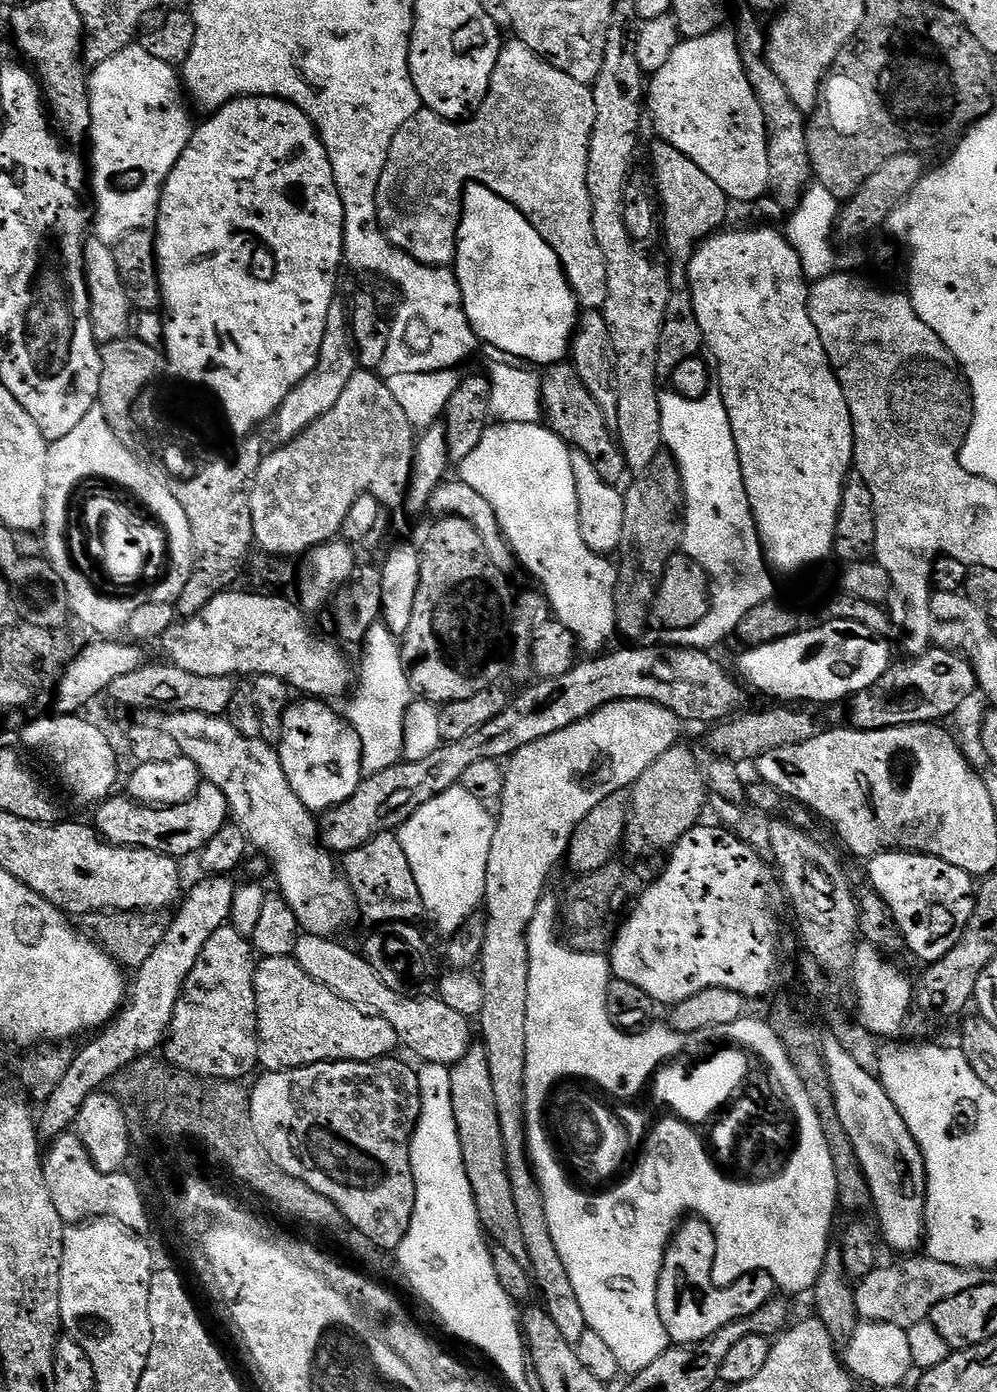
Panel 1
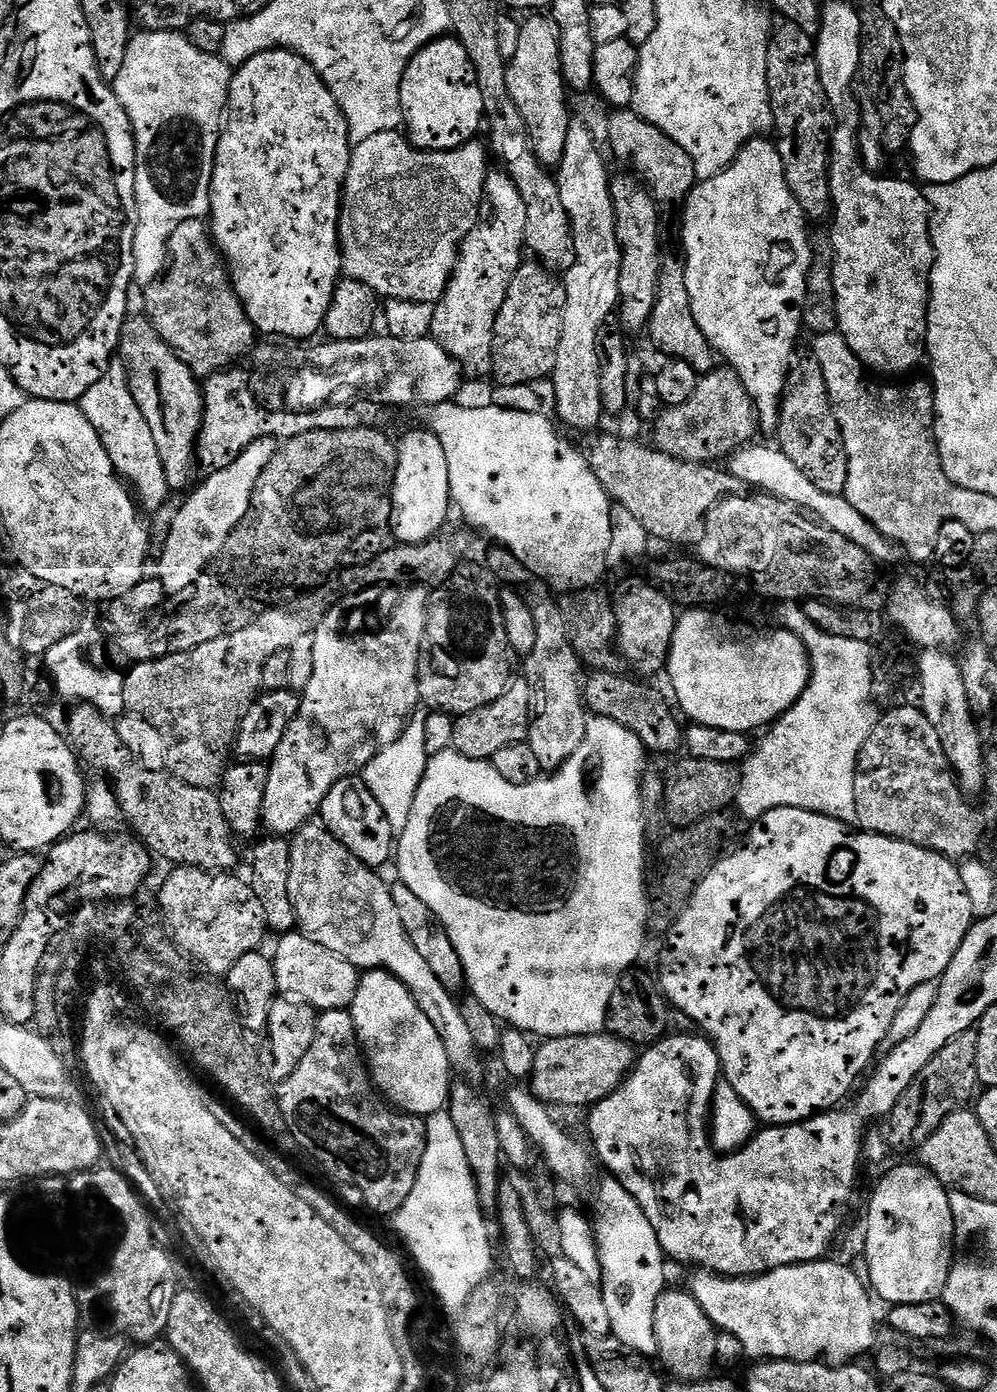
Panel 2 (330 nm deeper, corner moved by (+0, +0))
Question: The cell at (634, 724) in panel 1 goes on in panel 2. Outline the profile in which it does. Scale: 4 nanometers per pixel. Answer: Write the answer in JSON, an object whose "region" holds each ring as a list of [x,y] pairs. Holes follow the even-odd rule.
{"region":[[[492,546],[488,552],[486,566],[501,585],[519,590],[530,606],[530,614],[534,614],[538,638],[534,642],[534,650],[530,650],[530,654],[522,660],[522,676],[530,686],[532,707],[526,743],[530,750],[534,750],[540,769],[552,774],[566,763],[570,754],[578,750],[578,746],[582,746],[582,738],[586,734],[589,713],[586,711],[582,675],[580,676],[582,665],[574,646],[570,646],[562,610],[557,597],[551,596],[553,593],[549,585],[537,580],[536,575],[509,548],[503,546]]]}

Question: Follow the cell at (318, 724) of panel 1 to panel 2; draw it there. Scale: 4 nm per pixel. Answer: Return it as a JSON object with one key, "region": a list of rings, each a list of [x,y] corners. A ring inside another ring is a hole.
{"region":[[[348,776],[337,782],[330,790],[330,794],[326,794],[318,816],[329,834],[338,838],[338,842],[342,842],[342,846],[346,846],[346,850],[350,850],[350,854],[354,854],[354,858],[358,858],[367,868],[383,869],[383,864],[393,859],[392,827],[390,822],[386,822],[382,806],[378,806],[374,794],[370,794],[363,779]]]}

